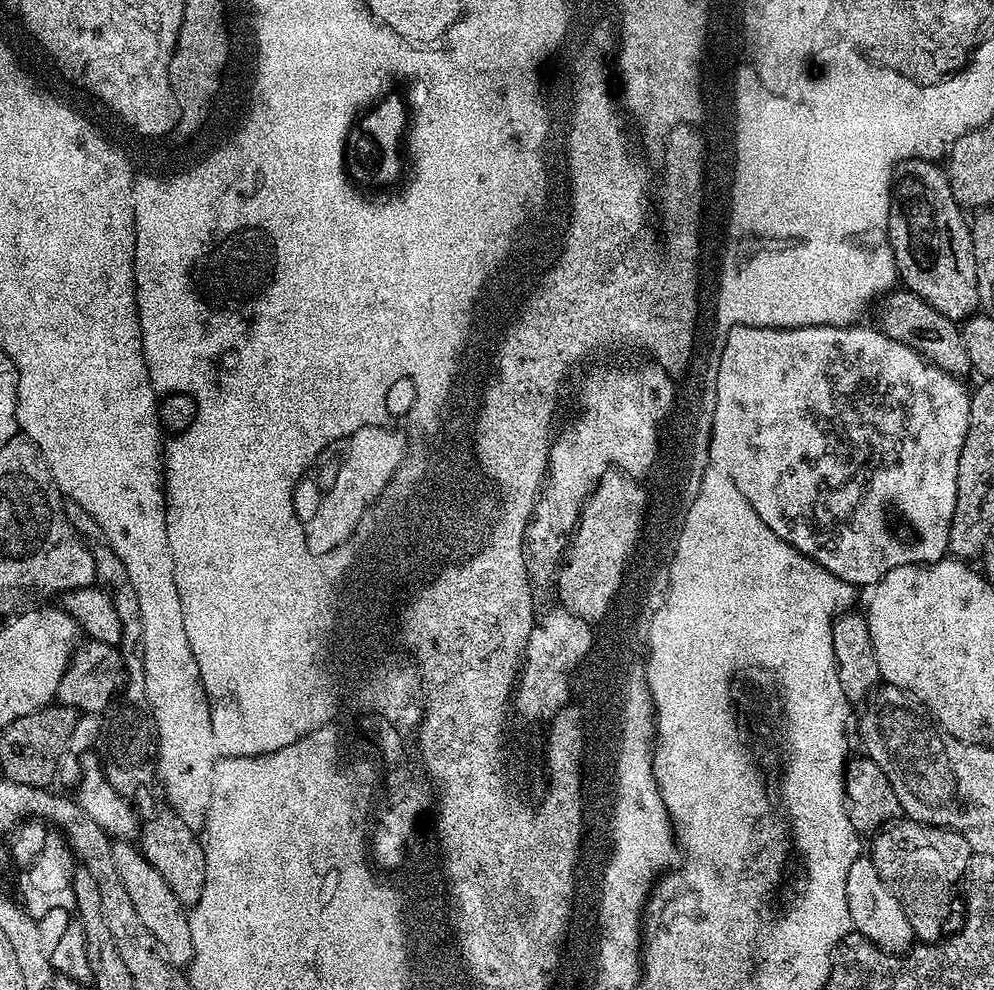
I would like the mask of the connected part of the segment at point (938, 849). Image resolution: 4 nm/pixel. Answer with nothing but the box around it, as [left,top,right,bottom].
[870,818,972,944]

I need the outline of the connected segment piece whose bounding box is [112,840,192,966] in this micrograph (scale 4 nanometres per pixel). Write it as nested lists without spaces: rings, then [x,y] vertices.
[[[116,840],[112,844],[112,854],[118,878],[126,886],[126,894],[130,894],[130,902],[134,902],[138,918],[142,918],[142,926],[146,926],[146,930],[158,938],[158,946],[164,951],[164,957],[177,966],[191,965],[190,916],[185,905],[171,892],[170,886],[166,886],[166,878],[158,874],[156,867],[141,854],[135,843]]]

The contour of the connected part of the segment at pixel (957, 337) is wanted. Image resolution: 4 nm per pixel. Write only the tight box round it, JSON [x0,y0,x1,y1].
[878,290,972,374]

